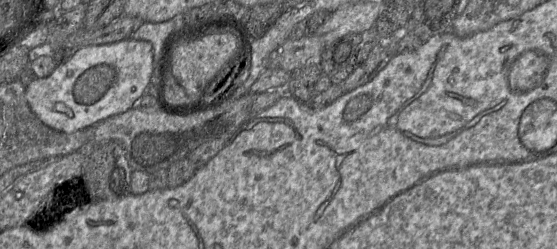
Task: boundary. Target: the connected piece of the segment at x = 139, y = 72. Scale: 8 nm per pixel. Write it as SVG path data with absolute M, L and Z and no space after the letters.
M132 37L121 41L87 45L58 64L48 76L36 78L26 87L26 99L33 113L48 127L72 133L86 127L94 127L105 119L123 113L148 91L154 71L153 46L150 42Z

